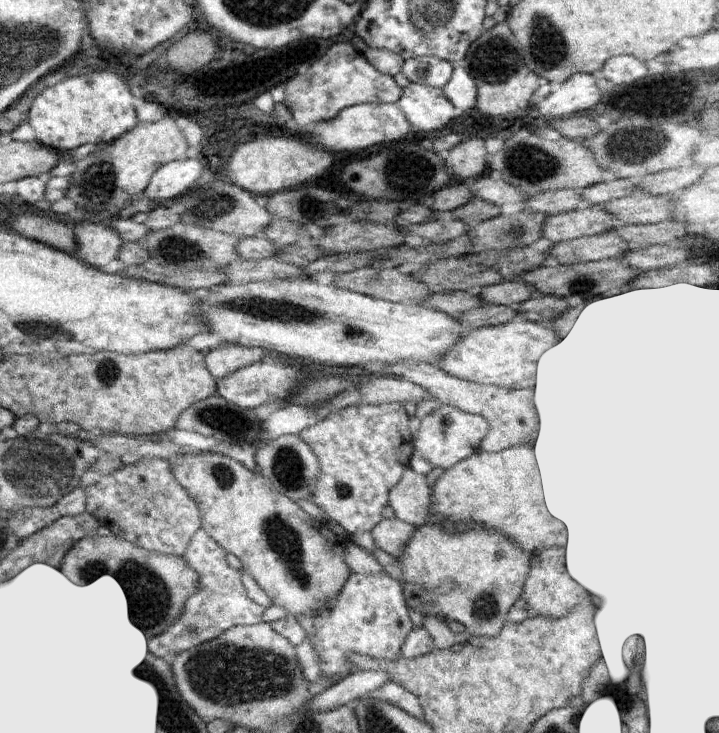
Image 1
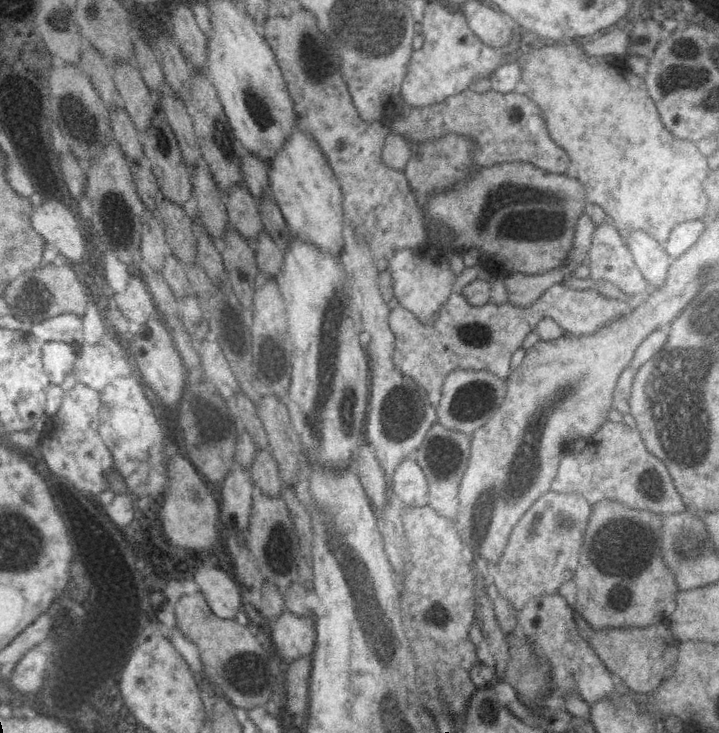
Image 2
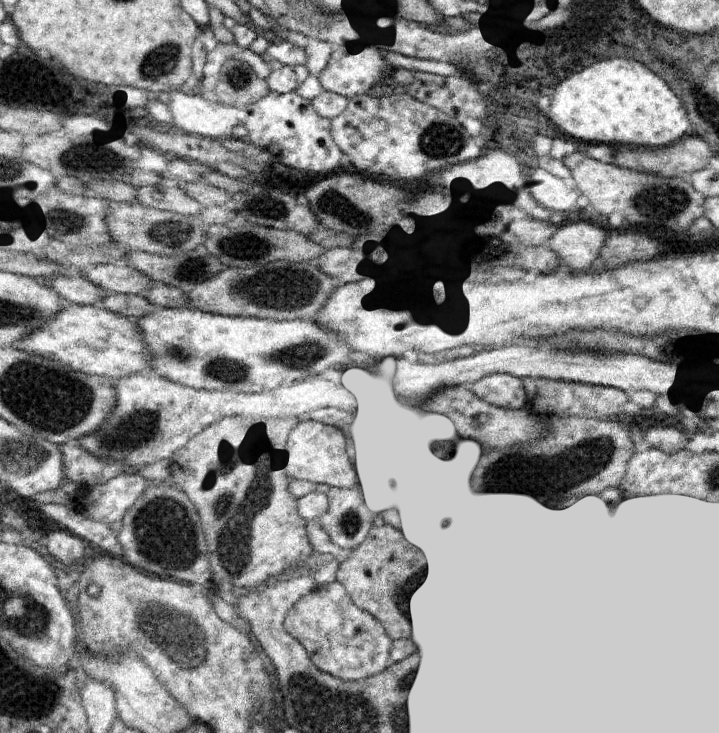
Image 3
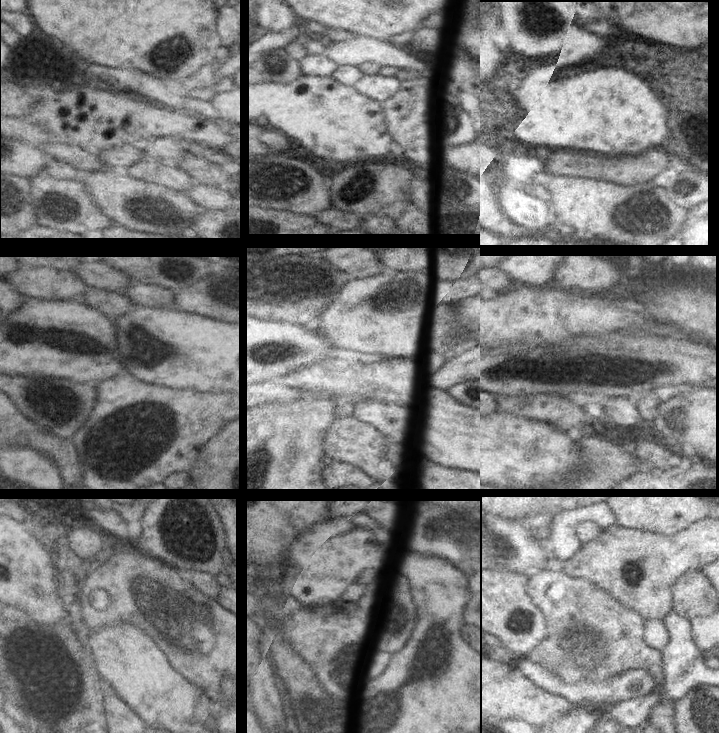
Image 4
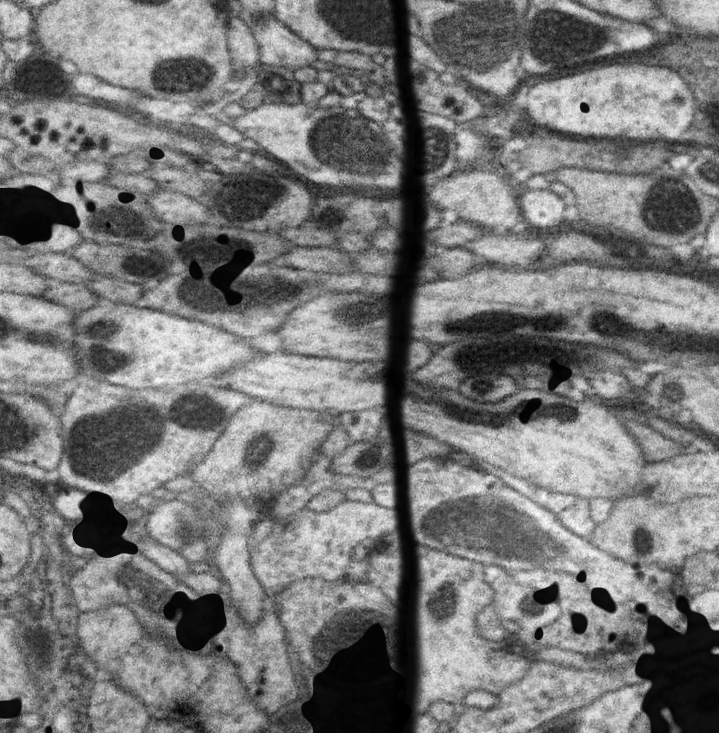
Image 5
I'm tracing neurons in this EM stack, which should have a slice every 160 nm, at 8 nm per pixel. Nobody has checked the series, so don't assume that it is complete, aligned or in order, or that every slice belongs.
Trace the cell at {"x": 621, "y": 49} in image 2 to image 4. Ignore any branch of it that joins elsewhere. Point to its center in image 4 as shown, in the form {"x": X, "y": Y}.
{"x": 125, "y": 729}

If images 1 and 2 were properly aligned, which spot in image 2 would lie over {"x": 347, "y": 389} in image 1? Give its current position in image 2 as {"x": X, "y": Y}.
{"x": 384, "y": 374}

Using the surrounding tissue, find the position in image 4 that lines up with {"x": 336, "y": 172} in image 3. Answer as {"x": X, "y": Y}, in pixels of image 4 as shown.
{"x": 371, "y": 153}

